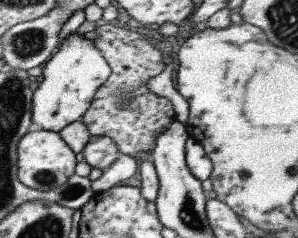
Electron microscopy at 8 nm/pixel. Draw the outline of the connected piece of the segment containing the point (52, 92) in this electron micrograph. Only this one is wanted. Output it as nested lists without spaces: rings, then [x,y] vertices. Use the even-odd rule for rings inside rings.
[[[71,33],[42,68],[43,80],[32,99],[32,129],[59,132],[82,118],[91,106],[97,89],[109,78],[111,67],[93,40],[84,34]]]

